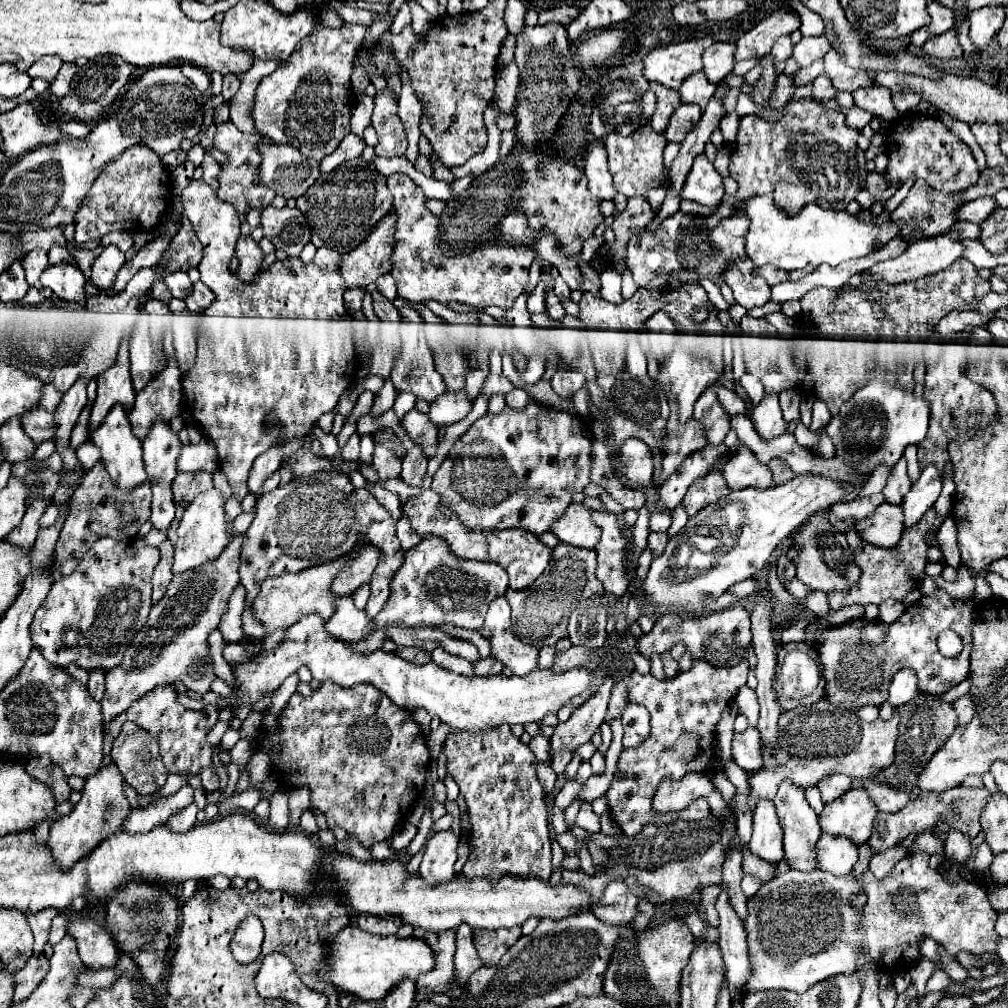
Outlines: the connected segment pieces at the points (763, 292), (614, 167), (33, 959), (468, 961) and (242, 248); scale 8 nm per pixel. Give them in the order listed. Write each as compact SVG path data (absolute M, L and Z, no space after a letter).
M742 258L726 264L724 270L724 282L732 288L736 302L746 310L762 306L770 300L770 286L762 278L752 276L750 268L754 268L750 258Z
M644 126L632 136L608 134L604 138L604 148L608 152L608 168L614 178L616 190L628 198L640 196L646 200L648 190L654 186L660 186L664 180L664 166L662 166L664 146L666 146L666 138L662 134L656 134L650 126Z
M42 954L40 956L30 956L26 966L16 972L14 1002L26 1000L38 988L38 984L44 980L46 972L48 972L48 960Z
M460 924L456 928L456 954L454 954L454 964L456 964L456 978L460 984L466 984L468 978L484 966L482 958L476 952L474 940L472 940L472 930L466 924Z
M240 236L236 242L236 256L240 260L238 276L240 278L254 278L262 266L262 260L264 260L262 248L250 236Z

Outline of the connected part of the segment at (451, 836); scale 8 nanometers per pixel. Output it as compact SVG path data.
M452 830L436 832L426 844L420 874L426 876L426 880L430 880L432 884L450 880L450 876L454 876L456 848L458 848L458 836Z

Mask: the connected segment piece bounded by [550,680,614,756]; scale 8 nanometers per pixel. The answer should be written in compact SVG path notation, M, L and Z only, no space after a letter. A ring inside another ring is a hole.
M604 680L602 688L586 700L568 722L558 724L554 728L554 734L550 738L550 754L558 754L560 750L576 750L580 744L590 742L590 738L596 734L600 724L606 718L608 712L608 700L612 692L614 680Z

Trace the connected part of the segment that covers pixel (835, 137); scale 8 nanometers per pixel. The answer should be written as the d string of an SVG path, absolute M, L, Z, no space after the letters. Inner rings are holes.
M802 98L790 104L784 110L784 118L770 124L760 116L744 116L740 120L738 130L738 146L732 152L730 160L730 176L738 182L736 204L750 196L772 194L778 208L786 214L798 214L806 204L820 204L820 208L834 208L844 210L860 190L860 172L856 162L856 138L858 130L852 130L844 124L844 114L840 110L828 110L822 104L814 102L812 98Z

